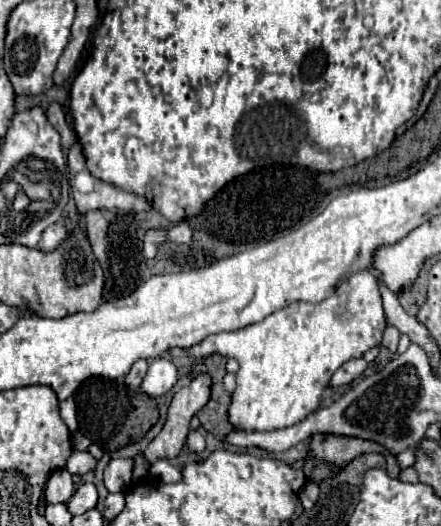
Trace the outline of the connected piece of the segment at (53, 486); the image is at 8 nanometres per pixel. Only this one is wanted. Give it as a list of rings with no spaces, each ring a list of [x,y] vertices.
[[[66,468],[56,470],[46,484],[44,498],[48,504],[58,504],[58,502],[68,502],[68,498],[74,494],[74,482],[72,476]]]

